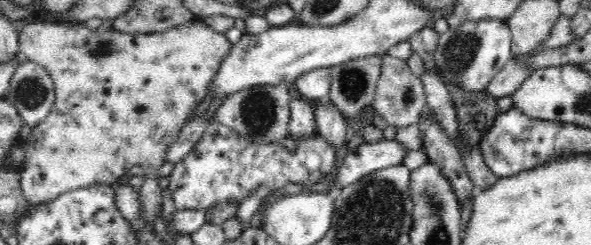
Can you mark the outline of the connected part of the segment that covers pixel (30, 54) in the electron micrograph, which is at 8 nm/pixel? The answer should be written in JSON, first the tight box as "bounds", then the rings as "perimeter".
{"bounds":[16,16,231,229],"perimeter":[[[197,16],[197,21],[181,25],[177,29],[150,33],[150,35],[123,35],[123,32],[116,30],[113,26],[105,26],[103,24],[97,27],[97,29],[91,29],[91,27],[87,27],[85,22],[81,22],[81,25],[76,25],[76,23],[75,25],[64,25],[64,23],[52,21],[38,22],[37,24],[26,22],[17,24],[16,28],[18,28],[17,39],[19,40],[20,53],[23,53],[22,59],[31,60],[32,63],[39,64],[46,74],[52,77],[55,84],[55,105],[53,105],[53,110],[45,117],[43,123],[39,123],[39,125],[35,125],[31,129],[31,135],[27,137],[29,144],[25,161],[26,171],[22,175],[20,192],[23,192],[23,196],[25,196],[27,201],[38,205],[49,200],[55,200],[66,193],[74,192],[75,189],[89,188],[91,185],[111,186],[121,178],[125,169],[129,169],[133,165],[141,165],[143,167],[141,173],[145,180],[144,185],[140,188],[141,213],[139,213],[139,216],[147,224],[147,227],[154,229],[155,217],[162,204],[159,170],[166,161],[166,152],[175,143],[180,129],[183,128],[183,124],[190,119],[195,109],[203,101],[203,97],[207,95],[208,85],[211,85],[211,81],[215,79],[223,59],[231,51],[231,41],[223,34],[215,33],[215,30],[207,24],[207,20],[203,16]]]}

